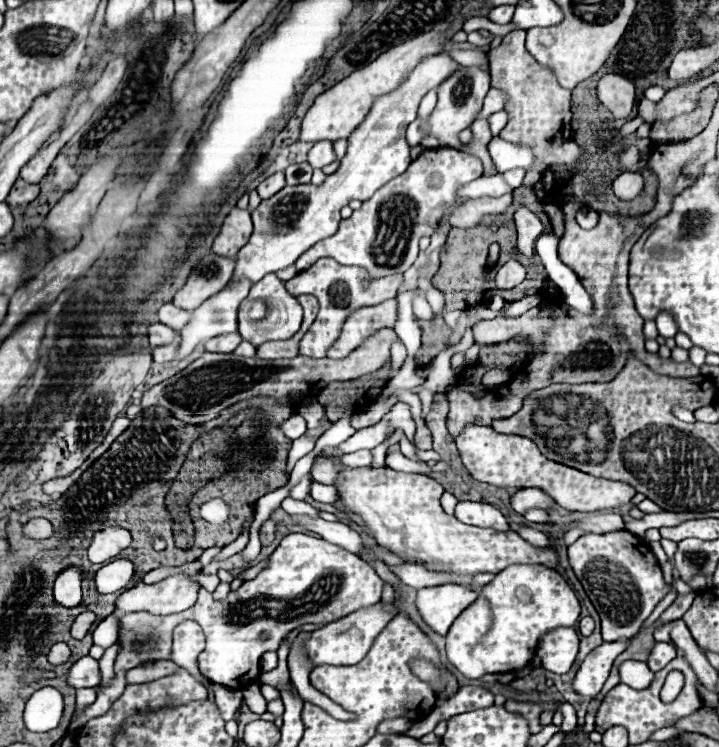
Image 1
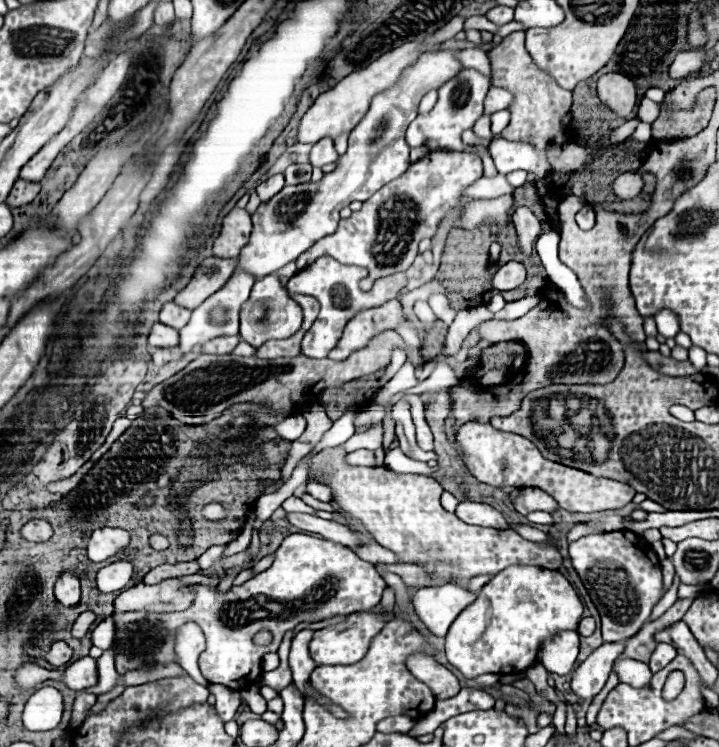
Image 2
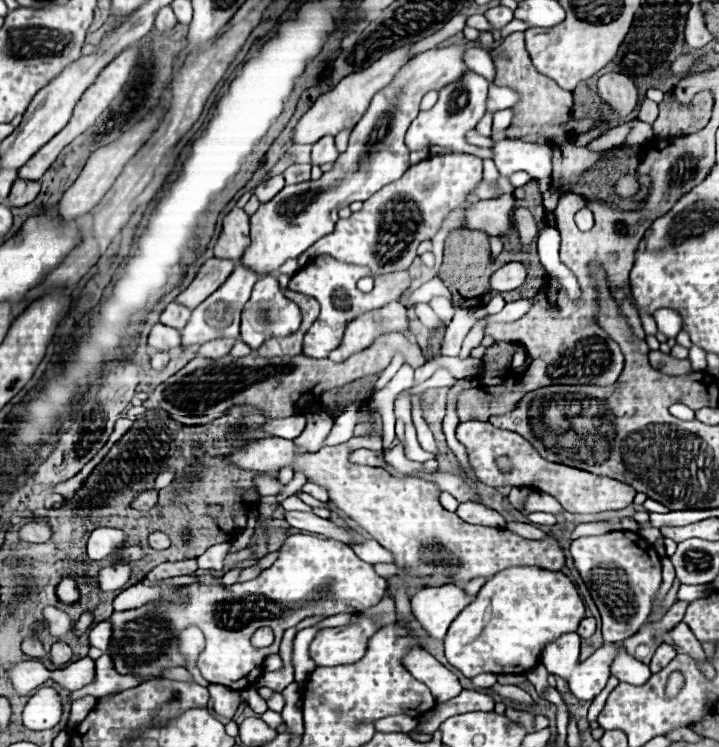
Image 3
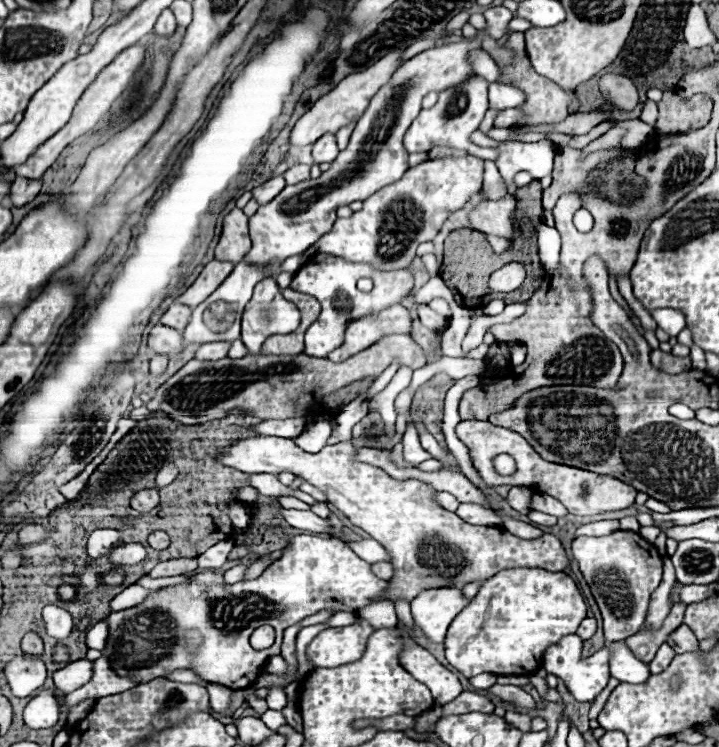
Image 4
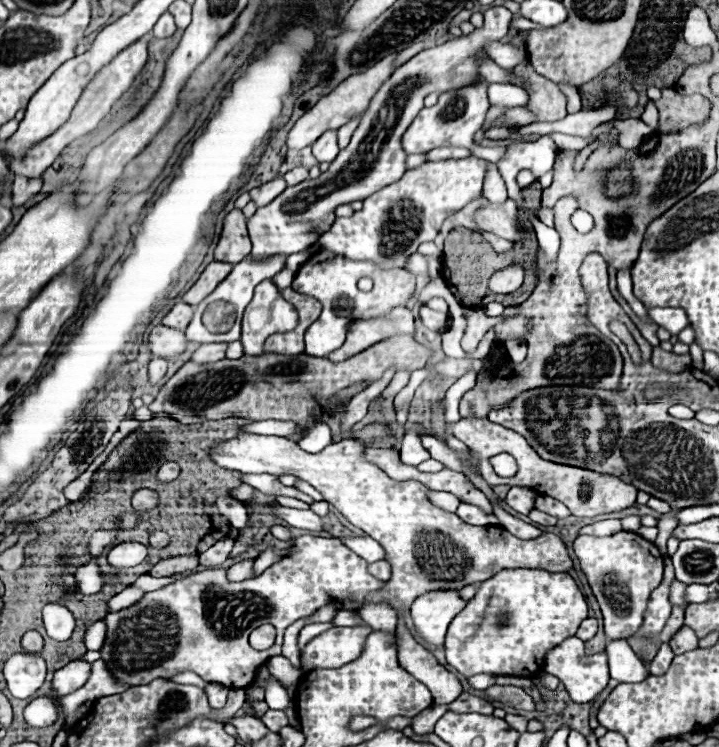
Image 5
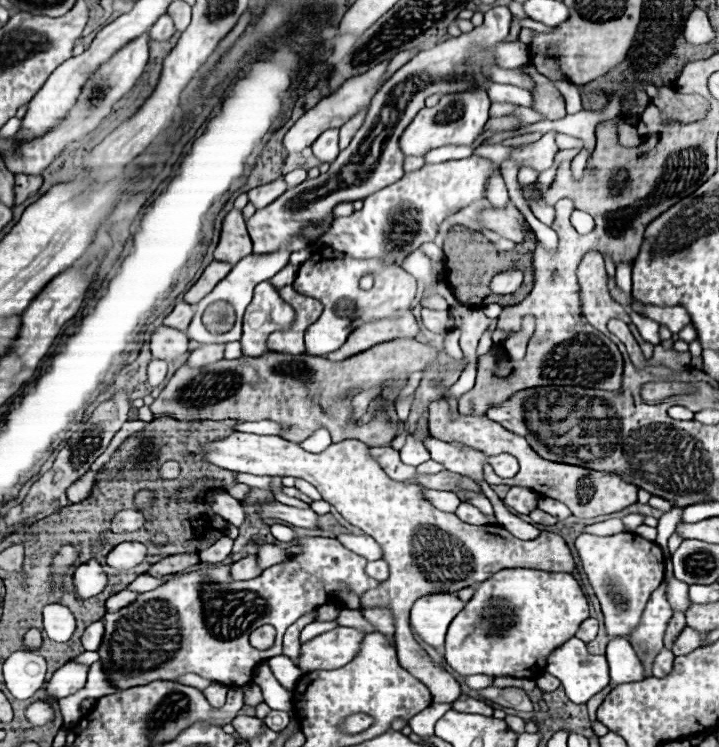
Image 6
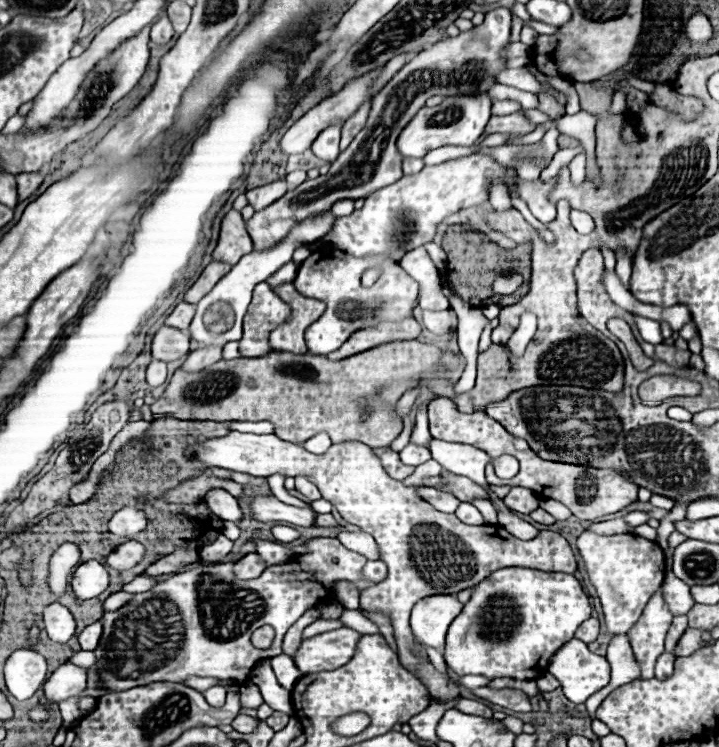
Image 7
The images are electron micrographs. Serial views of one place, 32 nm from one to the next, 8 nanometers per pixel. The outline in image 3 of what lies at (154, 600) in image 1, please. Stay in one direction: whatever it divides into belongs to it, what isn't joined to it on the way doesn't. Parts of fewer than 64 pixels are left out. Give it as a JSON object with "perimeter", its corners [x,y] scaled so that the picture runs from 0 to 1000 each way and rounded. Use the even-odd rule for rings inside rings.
{"perimeter":[[[186,782],[181,787],[175,787],[172,793],[167,793],[156,811],[161,819],[172,819],[172,817],[184,817],[184,814],[195,814],[211,803],[220,803],[220,798],[225,795],[236,795],[242,784],[217,784],[217,787],[206,787],[197,782]]]}

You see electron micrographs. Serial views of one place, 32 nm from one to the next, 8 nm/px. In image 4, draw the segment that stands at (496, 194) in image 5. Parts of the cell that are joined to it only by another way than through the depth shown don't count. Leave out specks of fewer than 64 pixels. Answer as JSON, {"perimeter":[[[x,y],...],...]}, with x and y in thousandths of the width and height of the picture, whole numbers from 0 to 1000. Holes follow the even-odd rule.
{"perimeter":[[[676,217],[676,230],[673,230],[673,257],[679,268],[698,268],[704,262],[704,252],[698,244],[698,236],[690,225],[687,217]]]}

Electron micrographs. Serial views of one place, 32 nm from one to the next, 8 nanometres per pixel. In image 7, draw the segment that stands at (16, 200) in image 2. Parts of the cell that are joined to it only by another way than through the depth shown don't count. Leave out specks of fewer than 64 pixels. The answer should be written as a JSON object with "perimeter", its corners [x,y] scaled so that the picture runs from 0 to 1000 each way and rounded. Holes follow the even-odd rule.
{"perimeter":[[[36,230],[36,233],[25,233],[22,241],[25,241],[25,268],[36,268],[61,244],[61,233],[56,233],[56,230],[42,230],[39,233]]]}

